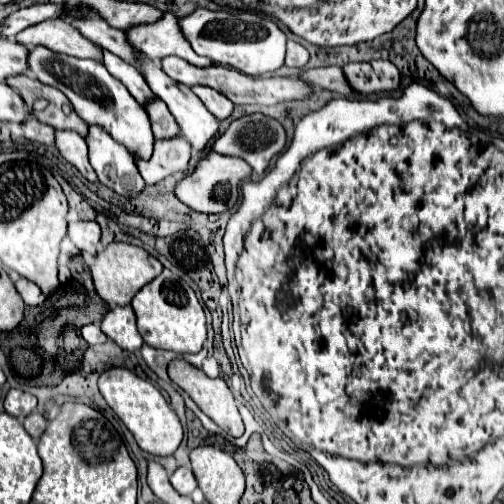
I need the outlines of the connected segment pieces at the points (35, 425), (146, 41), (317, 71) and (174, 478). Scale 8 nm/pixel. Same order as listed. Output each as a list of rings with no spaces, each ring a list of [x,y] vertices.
[[[33,412],[33,414],[29,414],[29,416],[23,420],[23,426],[25,426],[25,430],[29,432],[29,436],[37,442],[39,436],[43,434],[45,426],[47,426],[47,420],[45,420],[39,412]]]
[[[165,12],[157,24],[137,24],[137,28],[131,28],[125,34],[129,44],[133,44],[133,50],[139,50],[153,62],[159,62],[165,56],[179,56],[195,66],[211,66],[207,58],[193,52],[191,44],[179,30],[177,16],[171,12]]]
[[[329,66],[329,68],[313,68],[313,70],[305,70],[301,76],[307,84],[315,86],[315,88],[325,88],[331,92],[337,92],[341,96],[351,96],[353,90],[349,88],[343,70],[337,66]]]
[[[183,466],[183,468],[177,468],[173,474],[171,474],[171,484],[173,488],[181,494],[181,496],[189,496],[195,488],[197,488],[197,482],[195,482],[195,476],[191,472],[189,466]]]

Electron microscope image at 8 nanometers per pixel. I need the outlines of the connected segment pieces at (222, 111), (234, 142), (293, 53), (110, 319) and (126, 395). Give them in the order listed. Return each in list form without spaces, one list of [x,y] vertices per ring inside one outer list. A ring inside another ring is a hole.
[[[193,86],[191,90],[215,118],[225,120],[233,112],[233,102],[227,100],[221,92],[217,92],[217,90],[209,88],[209,86]]]
[[[247,114],[247,116],[233,120],[229,124],[229,128],[219,138],[215,138],[215,142],[211,144],[211,150],[215,150],[217,154],[223,154],[223,156],[235,156],[235,158],[245,160],[253,168],[253,174],[261,176],[265,172],[269,160],[283,150],[285,140],[287,140],[285,130],[277,120],[263,116],[263,114]],[[257,130],[259,130],[259,136],[257,136]]]
[[[289,40],[289,42],[287,42],[285,66],[289,66],[289,68],[303,68],[303,66],[307,64],[307,60],[309,60],[309,52],[307,52],[301,44]]]
[[[113,306],[103,322],[101,322],[101,330],[121,348],[135,352],[143,346],[143,338],[137,330],[135,324],[135,312],[131,306]]]
[[[109,368],[99,376],[99,392],[105,398],[105,402],[111,406],[111,410],[121,418],[121,422],[129,428],[129,432],[135,436],[135,442],[141,450],[155,454],[155,456],[169,456],[173,454],[183,438],[183,428],[173,412],[173,408],[167,404],[163,394],[147,380],[139,378],[129,368]]]

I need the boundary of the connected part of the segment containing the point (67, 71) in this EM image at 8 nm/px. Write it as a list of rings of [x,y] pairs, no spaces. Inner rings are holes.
[[[37,46],[37,48],[29,50],[27,66],[29,66],[29,72],[37,80],[41,80],[43,84],[59,88],[71,100],[75,112],[87,124],[103,126],[131,154],[137,154],[145,160],[151,156],[155,138],[151,132],[147,112],[143,110],[141,104],[135,102],[135,98],[125,90],[125,86],[107,72],[107,68],[103,64],[97,64],[97,60],[89,60],[89,58],[61,56],[57,52],[49,52],[47,48]]]

